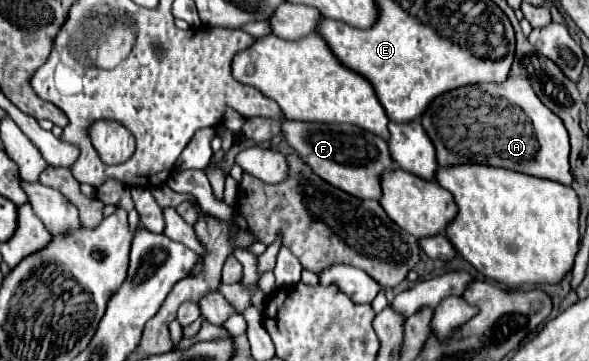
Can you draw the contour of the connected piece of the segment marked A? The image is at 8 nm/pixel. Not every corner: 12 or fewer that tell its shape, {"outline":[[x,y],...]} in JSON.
{"outline":[[526,77],[438,95],[440,165],[572,183],[568,133]]}

